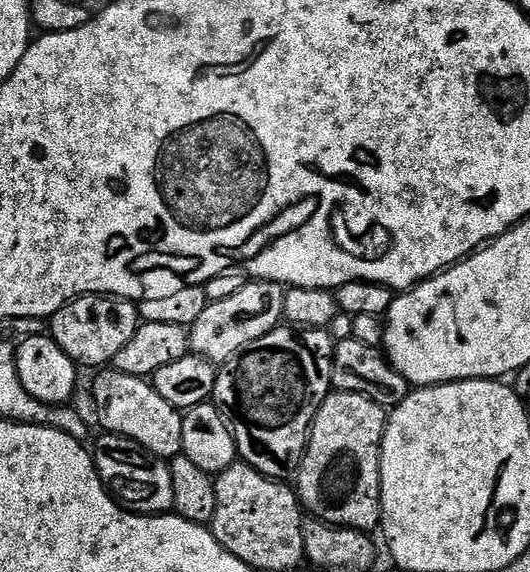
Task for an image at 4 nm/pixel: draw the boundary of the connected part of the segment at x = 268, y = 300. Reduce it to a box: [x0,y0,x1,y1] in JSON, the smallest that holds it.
[189,281,284,364]

